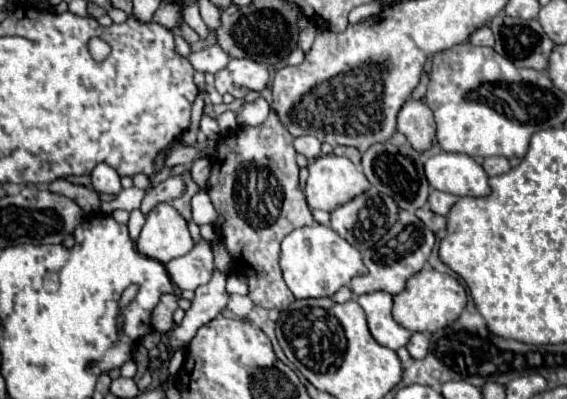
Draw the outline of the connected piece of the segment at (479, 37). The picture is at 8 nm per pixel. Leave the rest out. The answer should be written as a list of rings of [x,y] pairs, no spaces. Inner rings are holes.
[[[481,26],[481,28],[477,28],[477,30],[471,34],[469,42],[471,42],[473,46],[493,46],[495,40],[493,40],[493,34],[491,34],[489,26]]]

